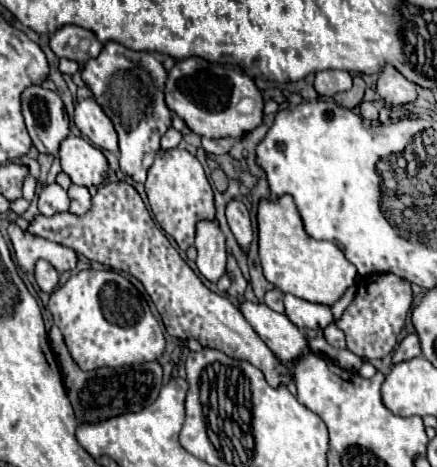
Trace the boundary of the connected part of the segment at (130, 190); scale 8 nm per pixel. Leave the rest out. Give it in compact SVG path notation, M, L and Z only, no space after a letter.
M126 181L102 185L96 191L92 209L86 215L70 215L70 213L58 213L54 217L36 215L26 231L44 237L48 241L60 243L64 247L70 247L78 255L102 263L108 269L124 271L136 277L152 297L162 317L162 323L172 337L184 341L196 339L202 347L216 349L232 359L252 363L264 373L270 387L290 385L292 365L296 365L300 359L306 357L304 353L290 363L278 359L258 339L258 335L252 333L252 327L246 323L238 307L228 297L222 297L204 287L200 277L186 265L186 261L172 247L166 235L156 227L140 193Z

